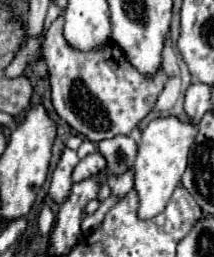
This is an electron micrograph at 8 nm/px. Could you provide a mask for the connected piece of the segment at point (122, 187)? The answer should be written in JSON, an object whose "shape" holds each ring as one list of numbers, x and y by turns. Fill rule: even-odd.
{"shape":[[126,171,126,173,122,173,122,175,118,175,112,183,110,183,110,187,112,187,112,193,118,197,118,199,122,199,128,191,132,191,132,187,134,187,134,175,132,175,132,171]]}

